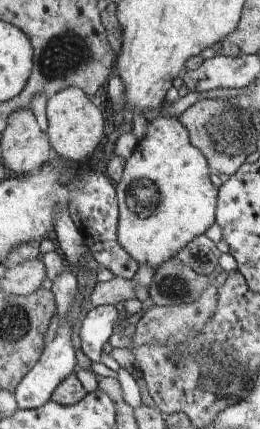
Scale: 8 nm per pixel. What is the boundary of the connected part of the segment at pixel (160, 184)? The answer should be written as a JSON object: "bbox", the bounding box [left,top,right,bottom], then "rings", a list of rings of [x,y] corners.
{"bbox":[116,117,219,269],"rings":[[[158,117],[149,122],[134,154],[126,160],[122,179],[116,185],[119,205],[117,240],[122,249],[140,264],[153,269],[176,257],[190,241],[205,235],[216,224],[219,189],[210,181],[208,158],[189,140],[189,130],[179,118]]]}

